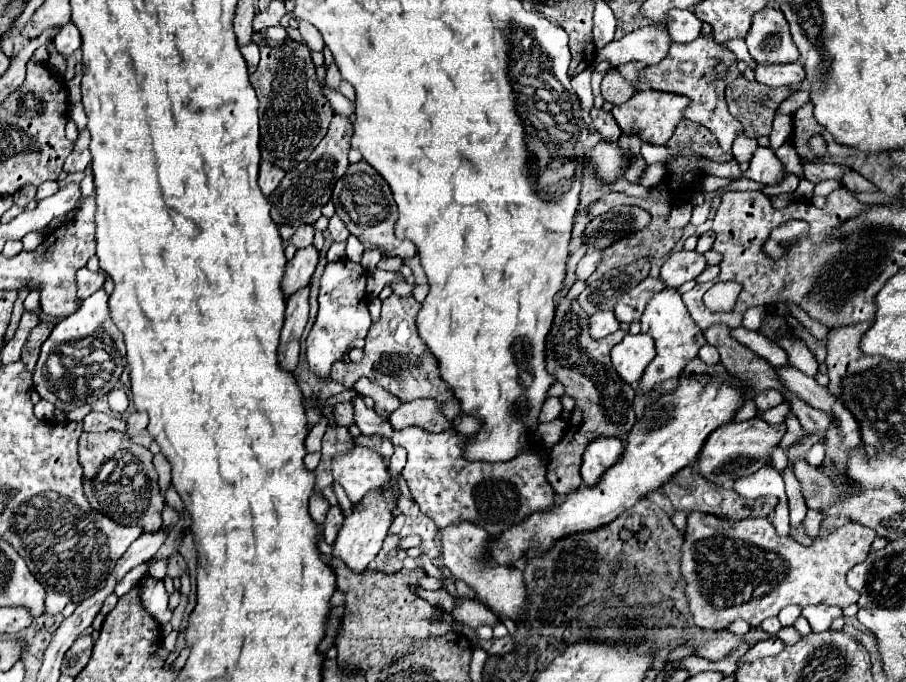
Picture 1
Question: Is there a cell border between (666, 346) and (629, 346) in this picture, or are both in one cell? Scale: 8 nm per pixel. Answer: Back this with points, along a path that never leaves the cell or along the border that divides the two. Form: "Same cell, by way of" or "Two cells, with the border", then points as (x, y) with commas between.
Two cells, with the border (635, 388), (638, 387), (640, 379), (643, 377), (643, 374), (645, 373), (647, 366), (655, 359), (656, 356), (655, 341), (648, 334), (641, 333)

